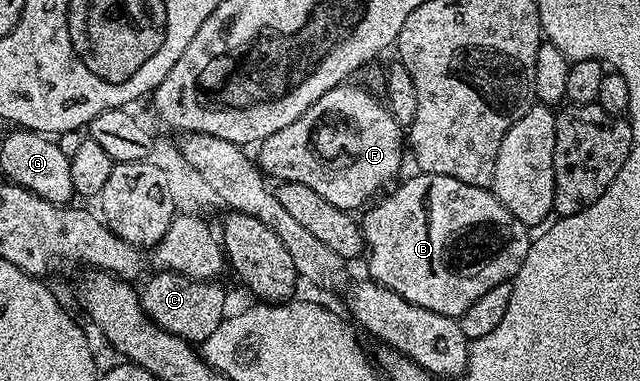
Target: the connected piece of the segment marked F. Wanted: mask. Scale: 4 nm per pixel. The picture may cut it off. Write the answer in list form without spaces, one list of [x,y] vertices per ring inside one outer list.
[[[346,83],[323,94],[297,121],[263,139],[258,151],[255,163],[264,176],[272,180],[275,178],[281,183],[305,184],[331,205],[355,211],[359,206],[362,208],[377,189],[398,173],[403,155],[405,159],[405,137],[403,129],[393,120],[392,114],[380,98],[378,100],[369,92],[353,86],[353,83]]]

